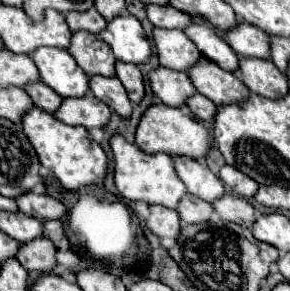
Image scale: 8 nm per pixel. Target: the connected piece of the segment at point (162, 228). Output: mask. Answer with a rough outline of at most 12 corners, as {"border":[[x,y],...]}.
{"border":[[151,205],[147,227],[157,237],[179,237],[179,213]]}

